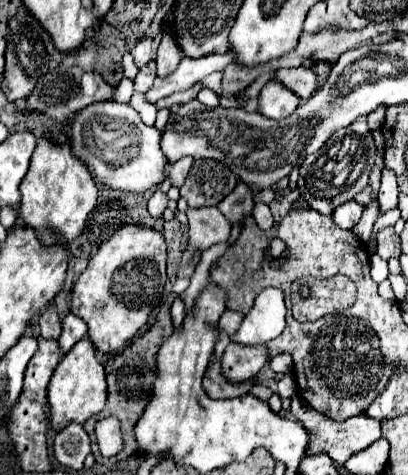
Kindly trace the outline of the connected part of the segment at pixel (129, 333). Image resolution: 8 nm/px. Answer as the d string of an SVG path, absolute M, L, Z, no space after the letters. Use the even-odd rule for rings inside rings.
M125 224L99 246L71 292L71 312L89 326L87 336L95 350L111 354L125 346L137 330L145 326L153 308L161 302L167 282L165 262L167 246L163 236L157 230L137 224Z

